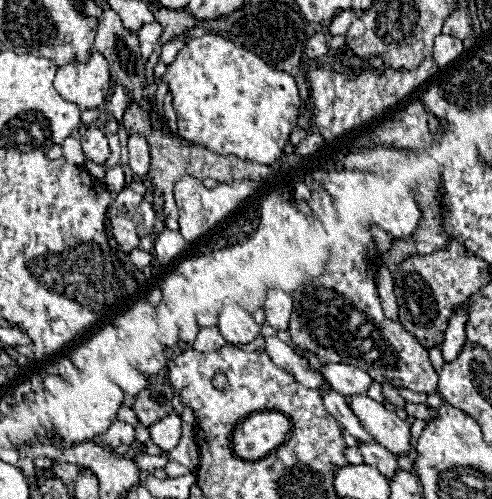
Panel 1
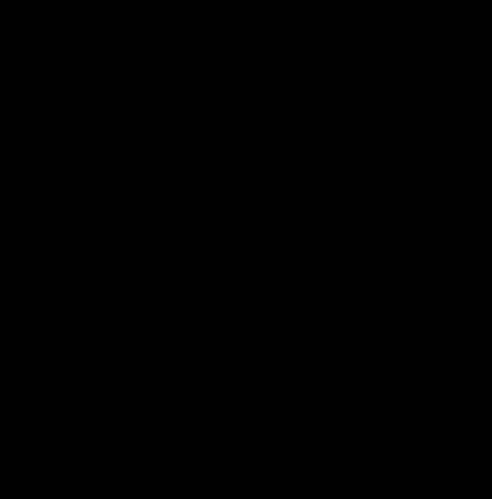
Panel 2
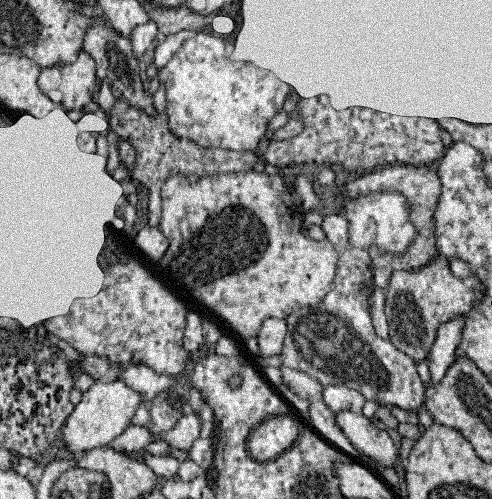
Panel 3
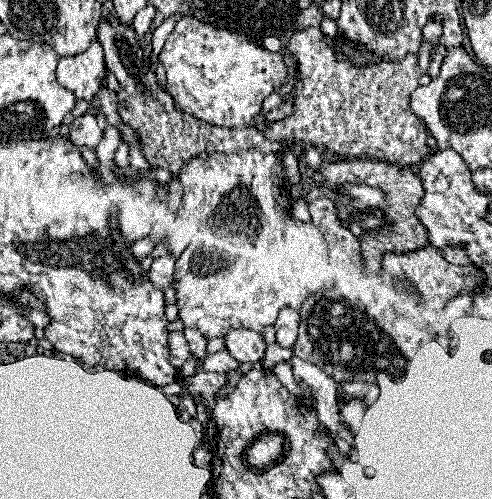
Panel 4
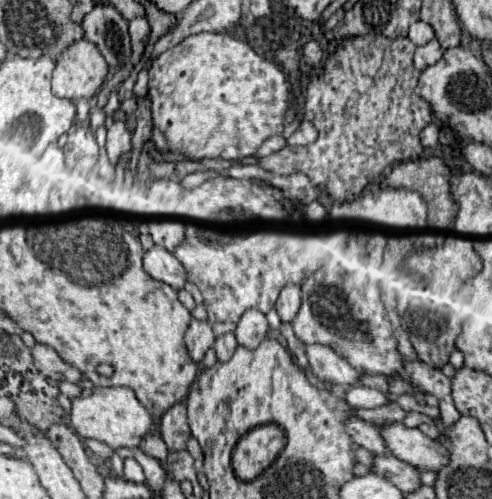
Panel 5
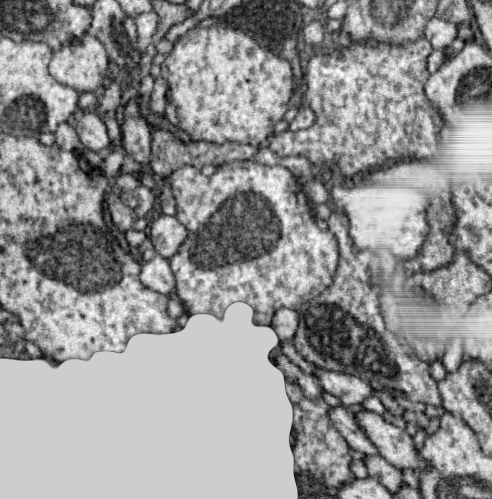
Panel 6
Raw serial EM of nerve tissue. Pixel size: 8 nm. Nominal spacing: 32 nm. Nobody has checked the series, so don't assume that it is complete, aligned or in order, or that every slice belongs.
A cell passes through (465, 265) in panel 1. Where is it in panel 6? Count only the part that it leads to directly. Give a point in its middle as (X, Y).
(433, 303)

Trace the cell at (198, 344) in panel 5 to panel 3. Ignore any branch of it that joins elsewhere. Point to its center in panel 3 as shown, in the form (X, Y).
(193, 330)

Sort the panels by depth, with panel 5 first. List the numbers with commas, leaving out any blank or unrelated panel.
5, 6, 1, 3, 4

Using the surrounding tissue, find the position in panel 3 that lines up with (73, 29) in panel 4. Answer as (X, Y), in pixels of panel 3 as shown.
(57, 43)

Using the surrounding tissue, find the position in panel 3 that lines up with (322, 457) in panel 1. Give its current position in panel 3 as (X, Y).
(331, 460)

